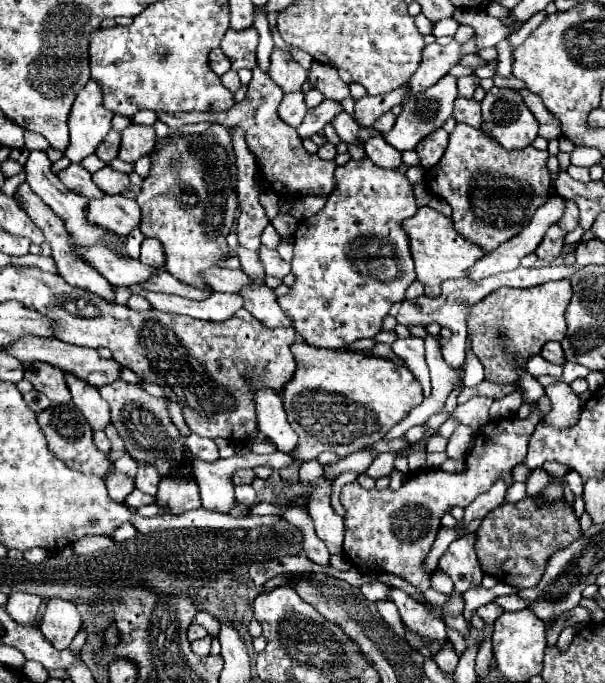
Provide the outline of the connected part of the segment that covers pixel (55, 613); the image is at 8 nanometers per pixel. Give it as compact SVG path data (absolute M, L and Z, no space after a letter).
M64 599L48 601L44 619L40 623L40 631L44 633L46 641L50 641L58 651L66 649L72 643L80 627L82 627L82 621L74 603Z

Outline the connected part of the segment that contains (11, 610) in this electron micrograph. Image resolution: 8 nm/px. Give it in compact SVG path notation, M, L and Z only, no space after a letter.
M12 593L6 605L8 615L24 625L36 625L38 623L38 607L42 603L42 597L30 595L30 593Z

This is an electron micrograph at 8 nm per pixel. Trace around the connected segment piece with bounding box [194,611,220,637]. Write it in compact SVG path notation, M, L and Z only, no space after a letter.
M200 611L200 613L196 615L194 623L200 623L200 625L202 625L202 627L208 631L208 635L210 635L210 637L218 637L220 623L218 623L218 619L214 619L210 613L206 613L206 611Z

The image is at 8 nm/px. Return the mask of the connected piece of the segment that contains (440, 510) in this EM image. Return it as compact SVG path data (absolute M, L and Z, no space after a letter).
M544 395L538 401L538 409L526 419L510 417L500 421L490 421L474 435L472 451L464 461L462 471L442 471L424 469L408 477L398 491L392 489L364 489L356 481L348 483L340 491L340 501L346 509L346 535L344 553L354 567L368 569L372 573L394 573L404 577L420 591L430 589L430 573L424 569L424 559L430 553L442 515L452 507L468 507L478 495L486 493L498 479L504 479L510 487L512 469L524 461L528 439L540 419L550 411L550 399Z

